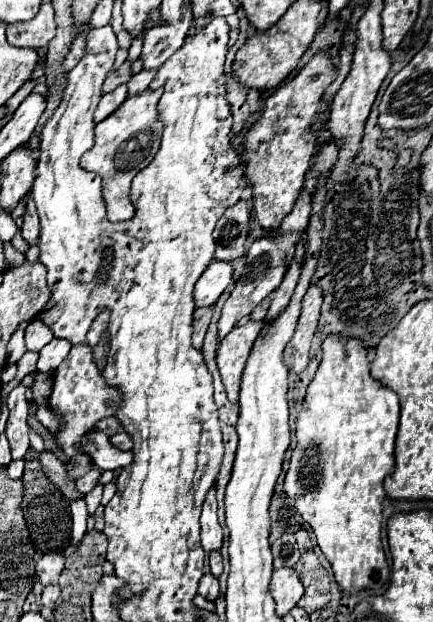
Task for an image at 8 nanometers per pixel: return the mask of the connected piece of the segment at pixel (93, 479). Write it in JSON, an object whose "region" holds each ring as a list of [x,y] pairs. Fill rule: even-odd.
{"region":[[[93,467],[89,473],[85,473],[83,477],[79,477],[79,479],[77,479],[77,483],[75,483],[75,485],[77,485],[77,491],[79,491],[79,493],[89,493],[89,491],[99,483],[101,473],[103,473],[101,469]]]}

